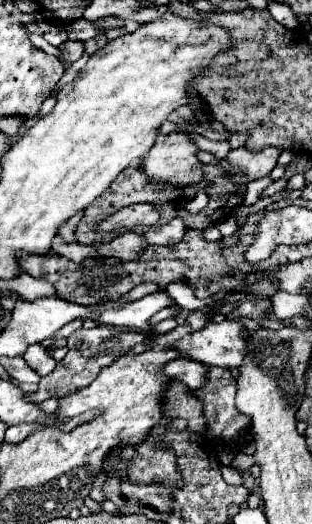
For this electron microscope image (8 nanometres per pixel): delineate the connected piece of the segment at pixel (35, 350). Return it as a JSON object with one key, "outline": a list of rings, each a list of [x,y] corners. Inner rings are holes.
{"outline":[[[31,345],[31,347],[25,351],[23,359],[25,359],[41,377],[43,377],[43,375],[49,375],[49,373],[55,369],[55,365],[57,365],[55,359],[49,357],[41,345]]]}

